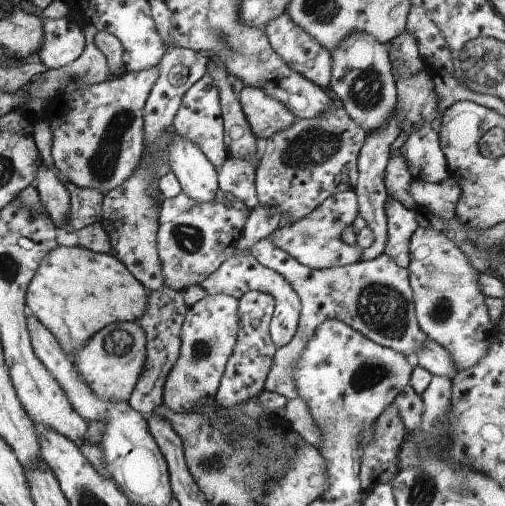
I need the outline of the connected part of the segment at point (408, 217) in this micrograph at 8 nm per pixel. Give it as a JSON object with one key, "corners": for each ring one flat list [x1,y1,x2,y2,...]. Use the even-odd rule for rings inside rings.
{"corners":[[388,197,385,201,387,215,387,245,383,253,389,255,400,267,410,265,410,243,412,234,419,228,417,213,409,210,397,199]]}

